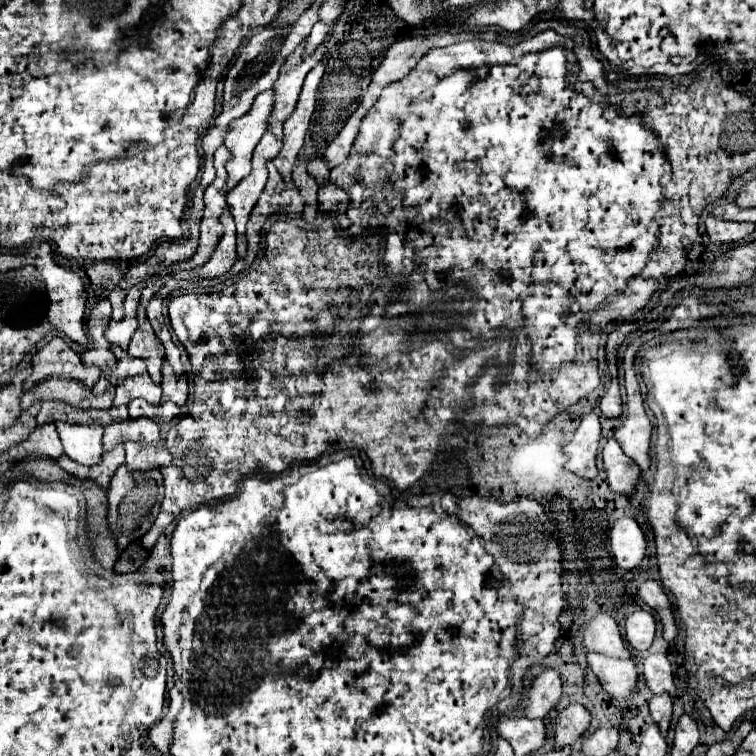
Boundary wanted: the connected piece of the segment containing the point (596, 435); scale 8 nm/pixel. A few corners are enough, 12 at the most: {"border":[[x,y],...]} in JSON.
{"border":[[582,418],[574,438],[564,446],[566,468],[594,478],[600,418]]}

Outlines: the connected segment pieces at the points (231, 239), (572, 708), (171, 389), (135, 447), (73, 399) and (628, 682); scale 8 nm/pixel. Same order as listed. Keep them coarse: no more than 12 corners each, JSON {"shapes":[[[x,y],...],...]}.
{"shapes":[[[228,206],[220,222],[226,228],[200,278],[222,276],[236,260],[236,230]],[[570,704],[554,720],[554,744],[574,744],[590,724],[582,704]],[[168,360],[162,366],[162,402],[182,406],[188,398],[186,374]],[[124,442],[132,470],[168,466],[164,442]],[[52,376],[24,390],[20,404],[64,400],[76,408],[110,408],[114,388],[96,396],[74,378]],[[586,652],[588,666],[610,696],[624,700],[638,680],[630,658]]]}

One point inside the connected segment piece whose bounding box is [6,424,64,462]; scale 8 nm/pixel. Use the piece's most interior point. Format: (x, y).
(44, 441)

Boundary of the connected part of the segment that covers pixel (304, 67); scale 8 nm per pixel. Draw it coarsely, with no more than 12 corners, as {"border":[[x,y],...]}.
{"border":[[326,40],[312,56],[302,56],[302,42],[288,56],[274,84],[270,130],[282,136],[292,116],[304,78],[322,60]]}

